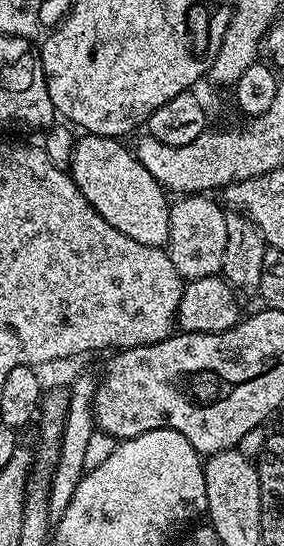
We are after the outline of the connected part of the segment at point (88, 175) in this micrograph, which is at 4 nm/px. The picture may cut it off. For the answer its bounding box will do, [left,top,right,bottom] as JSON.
[70,134,170,247]

